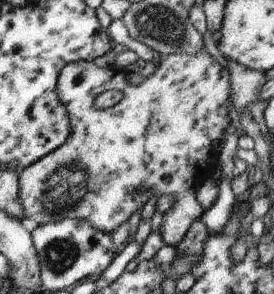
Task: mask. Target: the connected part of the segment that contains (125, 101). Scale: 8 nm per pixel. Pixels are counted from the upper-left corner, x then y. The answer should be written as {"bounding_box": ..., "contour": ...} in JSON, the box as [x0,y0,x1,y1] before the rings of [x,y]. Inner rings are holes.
{"bounding_box":[20,50,232,246],"contour":[[[198,50],[196,53],[173,53],[170,55],[160,55],[160,65],[154,70],[154,74],[150,74],[140,85],[132,85],[128,81],[127,72],[116,66],[100,68],[93,61],[77,61],[65,66],[62,72],[62,82],[57,82],[57,86],[62,86],[62,102],[66,102],[69,114],[74,114],[74,138],[70,138],[70,142],[66,142],[66,146],[62,146],[46,157],[35,161],[32,165],[22,170],[20,175],[20,200],[24,210],[26,223],[31,227],[38,225],[46,225],[62,220],[75,219],[87,221],[96,231],[106,235],[112,235],[120,224],[124,224],[130,216],[134,215],[136,210],[143,208],[152,196],[170,196],[175,199],[173,206],[164,214],[163,222],[159,228],[160,236],[164,245],[176,246],[184,239],[190,226],[194,220],[200,218],[203,214],[203,209],[197,200],[197,191],[203,186],[206,180],[212,178],[221,165],[219,162],[220,147],[225,138],[225,131],[231,124],[229,118],[228,107],[230,102],[228,99],[232,96],[231,83],[229,82],[229,71],[226,67],[222,67],[214,58],[205,50]],[[118,90],[122,92],[124,98],[114,107],[105,110],[96,110],[93,106],[95,98],[107,91]]]}

